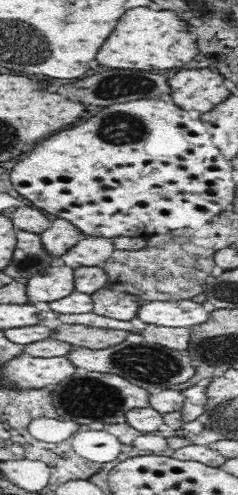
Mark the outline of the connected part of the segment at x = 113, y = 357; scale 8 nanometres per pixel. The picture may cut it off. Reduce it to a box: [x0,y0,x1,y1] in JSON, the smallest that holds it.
[67,333,195,395]

